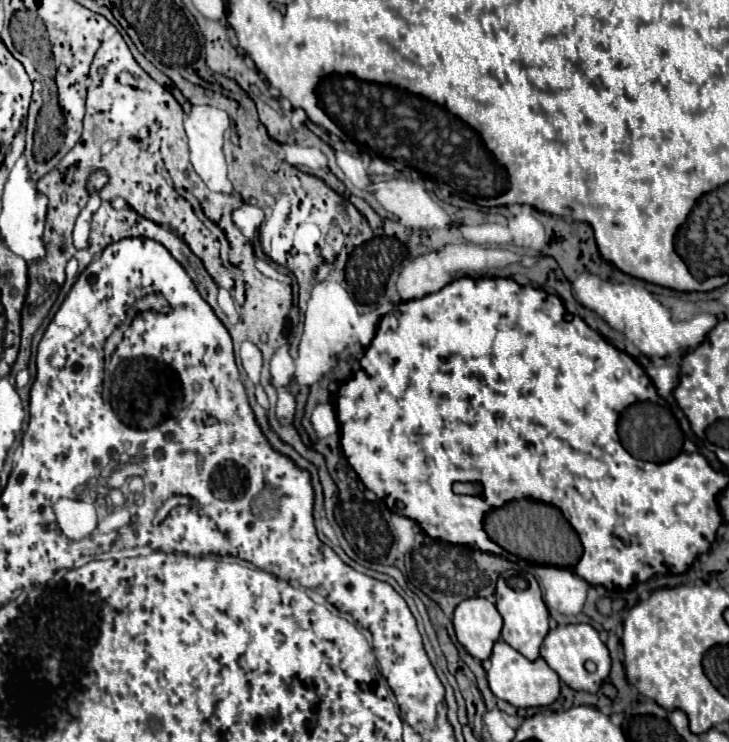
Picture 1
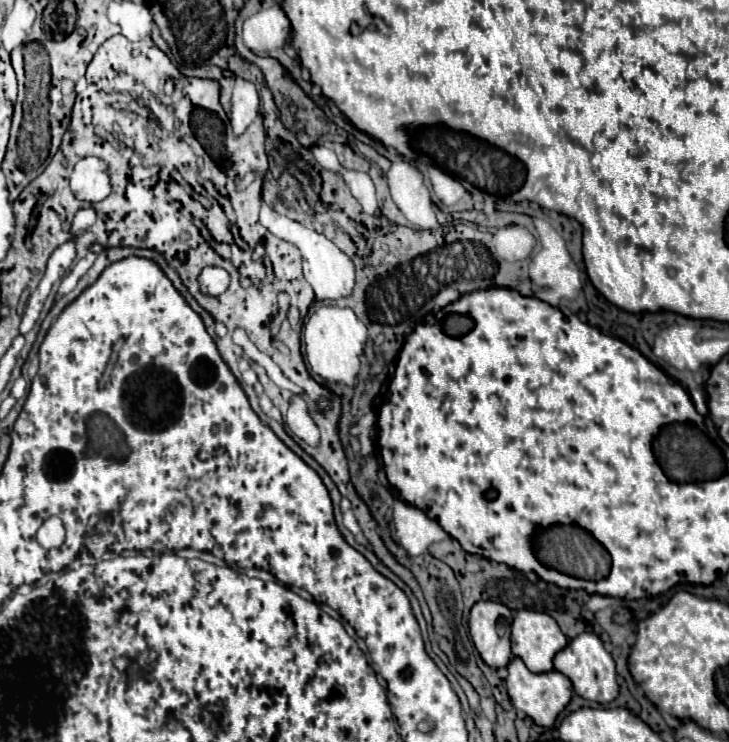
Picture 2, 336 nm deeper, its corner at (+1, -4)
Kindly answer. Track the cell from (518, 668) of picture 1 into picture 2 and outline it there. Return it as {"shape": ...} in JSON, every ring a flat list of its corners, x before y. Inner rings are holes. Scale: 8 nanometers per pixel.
{"shape":[[513,658,507,664,507,678,505,678,505,690,513,702,513,706,521,712,525,712,527,716,533,718,535,724,539,726,553,726,559,712,569,704,573,688,571,688,571,680,567,680,567,676,563,676,557,670,549,670,549,672,541,672,535,674,531,670,527,670,527,666,523,664,521,658]]}

